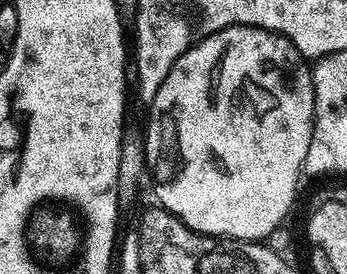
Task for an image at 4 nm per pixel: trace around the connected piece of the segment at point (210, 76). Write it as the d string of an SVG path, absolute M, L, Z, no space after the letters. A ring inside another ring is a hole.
M235 24L223 28L213 36L205 36L170 66L170 74L158 86L158 94L154 94L151 104L147 105L148 137L143 137L144 158L150 180L156 183L156 200L159 207L174 214L189 228L204 238L210 236L229 236L234 242L263 241L276 227L283 225L296 200L296 183L304 172L306 150L310 150L310 138L314 126L314 86L309 61L293 46L285 36L277 32L267 32L265 28L255 28L252 24Z

